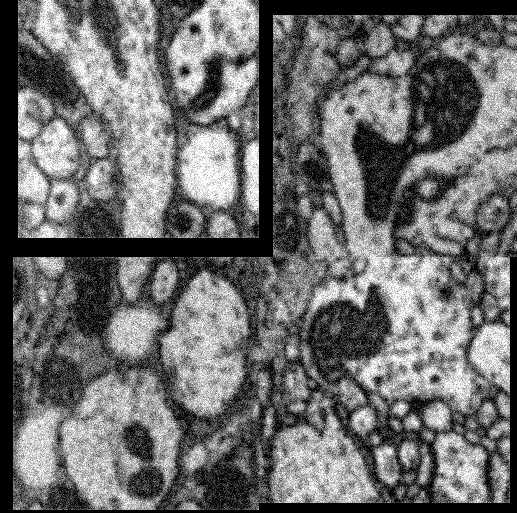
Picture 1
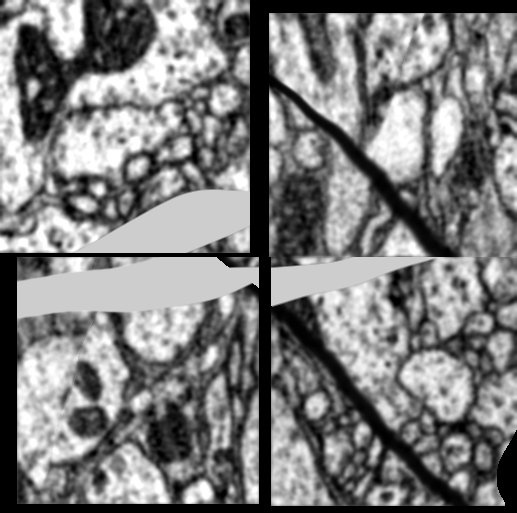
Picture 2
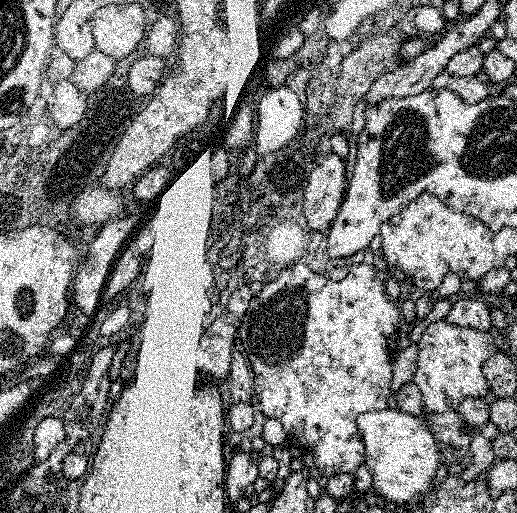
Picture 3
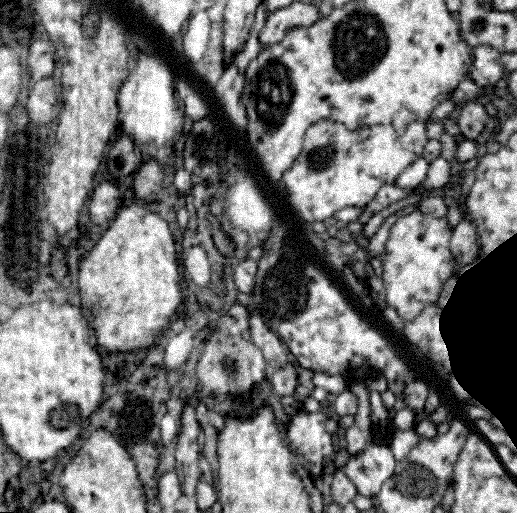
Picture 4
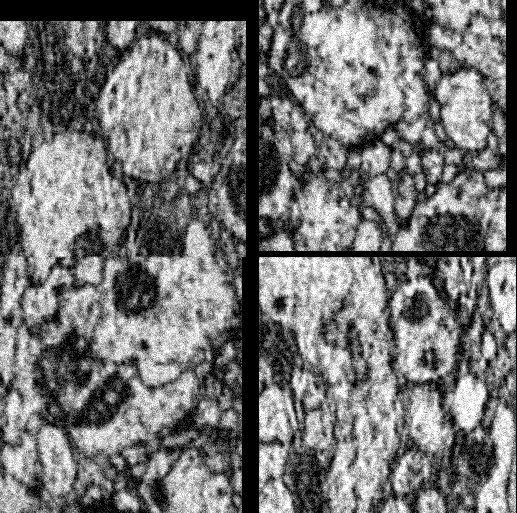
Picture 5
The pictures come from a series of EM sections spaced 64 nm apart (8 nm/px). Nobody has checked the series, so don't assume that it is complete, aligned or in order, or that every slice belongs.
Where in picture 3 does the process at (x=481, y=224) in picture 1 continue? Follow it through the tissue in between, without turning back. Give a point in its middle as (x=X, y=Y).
(x=451, y=285)

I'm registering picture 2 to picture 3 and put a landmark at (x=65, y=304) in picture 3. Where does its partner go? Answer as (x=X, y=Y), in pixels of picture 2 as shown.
(x=125, y=365)

